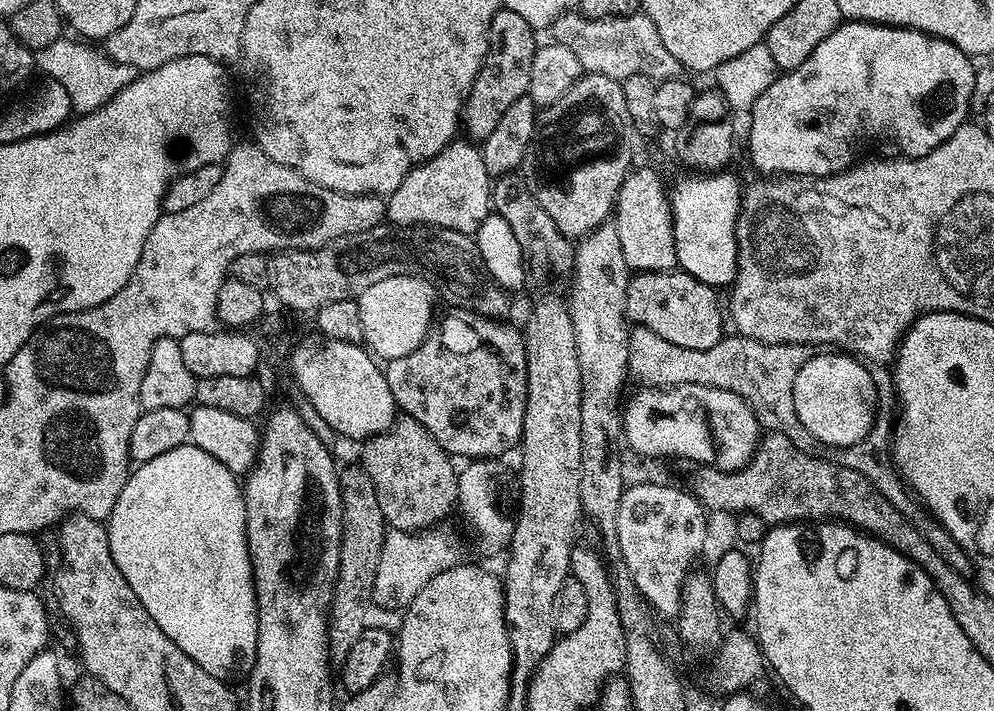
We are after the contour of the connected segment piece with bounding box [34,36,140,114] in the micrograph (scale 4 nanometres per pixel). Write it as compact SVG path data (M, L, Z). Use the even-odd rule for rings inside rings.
M63 36L50 46L37 51L34 62L37 69L44 72L45 77L62 83L67 94L70 95L75 113L83 114L101 108L140 75L136 67L118 64L97 47L74 38L71 39L68 40Z

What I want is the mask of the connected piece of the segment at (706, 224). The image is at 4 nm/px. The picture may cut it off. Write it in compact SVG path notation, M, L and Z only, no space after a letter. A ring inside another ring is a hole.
M688 174L685 180L676 184L676 189L671 189L670 199L672 202L672 225L674 226L674 242L676 243L676 262L683 271L691 274L698 282L708 284L710 287L720 290L722 286L731 285L736 279L736 219L740 212L700 212L700 174Z

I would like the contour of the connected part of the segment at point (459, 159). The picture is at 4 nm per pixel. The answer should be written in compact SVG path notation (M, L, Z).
M464 138L447 144L434 158L418 165L402 178L402 186L386 200L386 220L397 228L427 224L430 228L449 228L475 234L492 208L493 181L482 162L480 148Z

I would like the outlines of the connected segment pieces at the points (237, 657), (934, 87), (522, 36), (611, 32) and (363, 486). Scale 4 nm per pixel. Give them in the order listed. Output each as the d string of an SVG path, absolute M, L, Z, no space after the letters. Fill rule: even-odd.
M189 442L178 446L174 450L169 450L166 454L162 454L159 458L154 458L150 462L139 465L129 475L126 486L114 506L112 515L106 521L106 527L108 527L106 539L110 542L110 554L118 566L118 570L122 570L126 582L130 582L134 594L138 594L142 606L146 606L150 618L154 618L154 622L158 622L158 626L164 633L190 659L198 662L198 666L202 666L202 670L206 670L206 674L225 682L240 679L240 681L243 681L256 666L258 614L256 613L256 583L252 580L252 559L248 553L244 494L237 473L232 472L226 466L222 466L222 462L218 462L218 458L206 454L206 450L202 450L194 443Z
M852 22L832 31L832 36L826 38L816 48L815 54L800 68L777 75L776 83L768 87L768 92L750 110L752 121L746 126L746 136L776 136L776 174L785 176L802 176L805 178L819 178L831 176L837 172L844 172L853 167L856 156L856 144L852 140L893 140L901 157L925 156L930 154L940 144L949 140L958 130L960 124L969 119L968 107L971 106L971 96L976 92L977 69L972 68L973 61L967 52L960 51L953 44L940 39L939 36L921 34L911 28L894 28L891 26L865 26L860 22Z
M501 6L494 14L488 31L488 49L484 55L482 66L474 78L474 86L464 99L462 128L467 139L472 142L483 142L498 126L502 114L518 98L527 96L530 86L530 62L534 62L534 54L538 47L537 33L526 22L526 18L514 14L514 10Z
M573 10L558 17L550 25L551 39L557 44L567 46L575 54L585 73L606 74L606 78L624 81L630 74L646 74L654 81L674 80L681 75L682 69L678 58L666 50L658 26L650 22L643 14L630 16L607 16L602 20L591 20L590 17Z
M363 463L348 464L339 469L342 490L342 538L340 539L340 565L336 579L335 594L331 596L332 608L328 611L328 662L333 666L343 666L346 654L357 644L362 630L369 627L368 611L373 611L374 578L378 578L378 562L382 562L382 546L388 537L389 527L384 523L382 506L378 506L378 494L370 474L366 474Z

